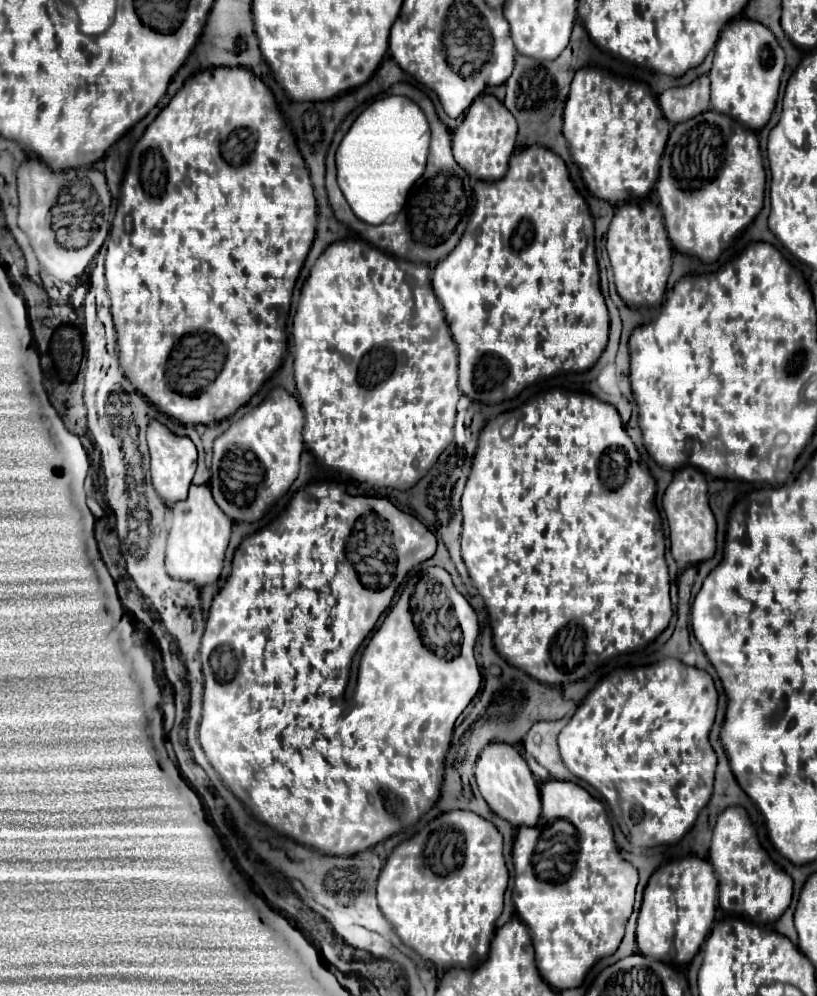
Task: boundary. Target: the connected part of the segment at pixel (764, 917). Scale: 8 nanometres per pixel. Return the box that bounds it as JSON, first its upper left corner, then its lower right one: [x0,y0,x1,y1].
[710,806,792,924]

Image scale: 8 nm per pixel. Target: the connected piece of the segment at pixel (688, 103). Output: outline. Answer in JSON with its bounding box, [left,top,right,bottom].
[658,74,710,122]

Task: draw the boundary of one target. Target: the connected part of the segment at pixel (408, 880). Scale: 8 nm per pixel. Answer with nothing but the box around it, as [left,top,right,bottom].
[378,810,508,968]

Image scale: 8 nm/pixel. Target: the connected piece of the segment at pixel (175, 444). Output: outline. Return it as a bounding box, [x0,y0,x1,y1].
[146,420,198,506]

